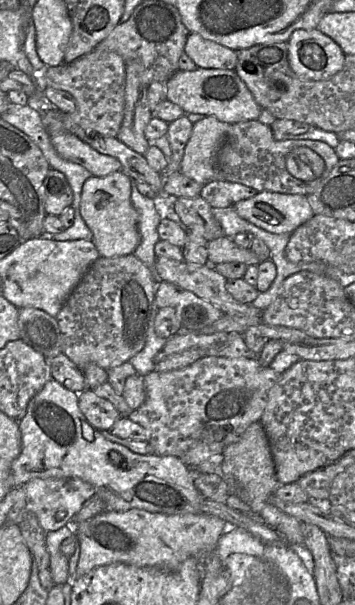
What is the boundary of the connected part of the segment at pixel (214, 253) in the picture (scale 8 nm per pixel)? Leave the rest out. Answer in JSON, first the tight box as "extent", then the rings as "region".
{"extent":[208,236,262,266],"region":[[[226,236],[209,241],[208,263],[216,265],[225,262],[242,262],[258,266],[262,262],[249,248],[239,247]]]}

